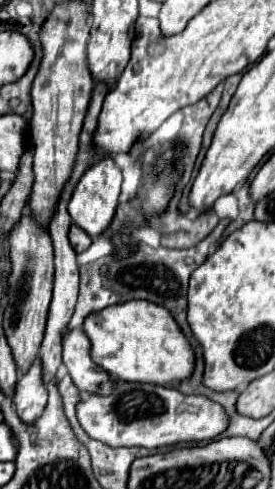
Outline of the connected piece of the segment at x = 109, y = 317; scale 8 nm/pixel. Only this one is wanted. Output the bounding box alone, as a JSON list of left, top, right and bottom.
[83,301,195,385]

